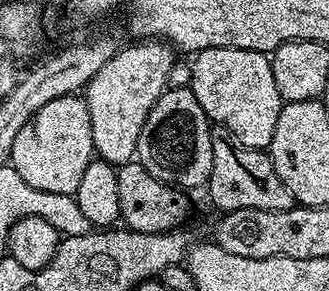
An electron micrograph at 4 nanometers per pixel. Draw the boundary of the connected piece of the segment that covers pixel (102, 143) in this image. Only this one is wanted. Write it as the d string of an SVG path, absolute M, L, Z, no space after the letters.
M143 38L131 43L135 44L127 44L124 48L122 45L115 51L113 58L93 74L85 89L95 156L116 166L132 163L137 153L137 138L141 138L141 126L145 126L149 110L153 110L157 98L161 98L168 87L170 68L177 59L172 45L158 38Z

